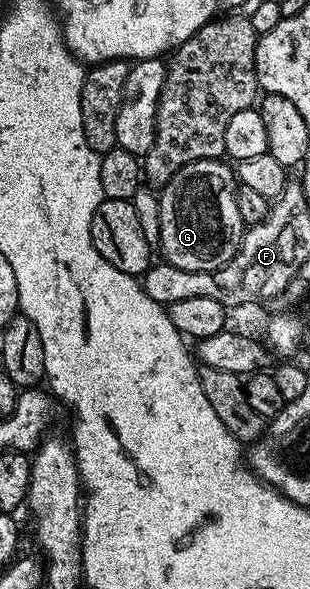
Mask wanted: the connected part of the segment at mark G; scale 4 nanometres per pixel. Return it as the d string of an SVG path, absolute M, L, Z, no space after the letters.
M220 159L196 160L183 166L160 189L159 222L164 263L179 270L214 272L223 267L241 246L247 222L239 214L235 172Z

